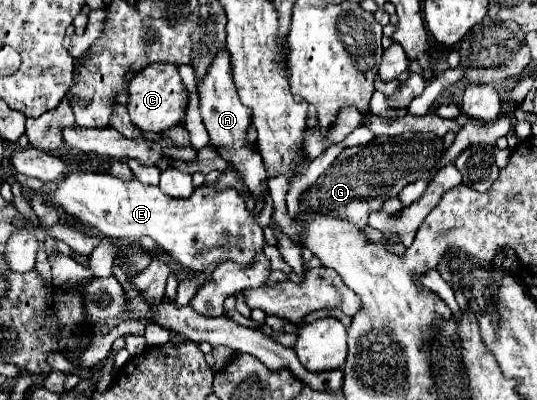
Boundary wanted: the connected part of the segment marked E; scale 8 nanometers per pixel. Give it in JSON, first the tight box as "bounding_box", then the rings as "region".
{"bounding_box":[49,174,265,272],"region":[[[71,174],[67,178],[61,178],[53,192],[49,192],[49,202],[53,206],[59,206],[67,210],[75,220],[95,226],[95,232],[101,236],[107,236],[111,240],[127,240],[137,242],[143,236],[151,236],[167,254],[171,254],[177,262],[181,262],[185,268],[193,272],[203,272],[209,266],[217,266],[219,262],[233,260],[241,268],[249,268],[255,262],[255,254],[259,254],[265,246],[263,230],[255,224],[255,216],[249,216],[249,210],[245,206],[243,196],[237,194],[237,190],[215,190],[211,186],[195,188],[191,198],[171,198],[161,192],[159,186],[149,186],[139,180],[123,182],[109,174]]]}

